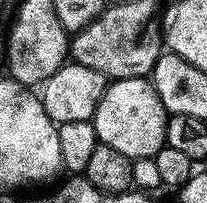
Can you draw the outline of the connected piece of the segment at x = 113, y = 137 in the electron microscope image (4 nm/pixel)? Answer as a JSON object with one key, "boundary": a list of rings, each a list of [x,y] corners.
{"boundary":[[[119,79],[110,82],[93,114],[92,124],[100,142],[119,149],[129,159],[152,159],[165,146],[165,121],[167,112],[152,82],[143,79]]]}

